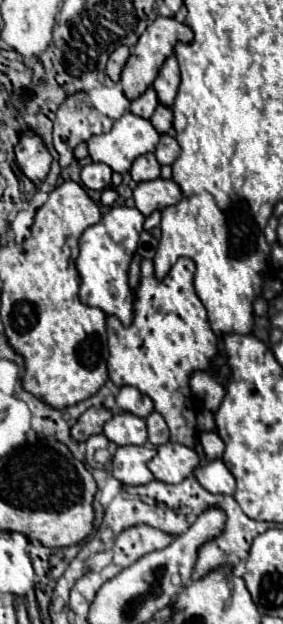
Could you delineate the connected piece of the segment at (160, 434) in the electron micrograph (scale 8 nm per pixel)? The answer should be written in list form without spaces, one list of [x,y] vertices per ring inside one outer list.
[[[151,412],[147,416],[147,430],[149,430],[149,442],[153,446],[161,446],[169,442],[169,426],[159,412]]]

